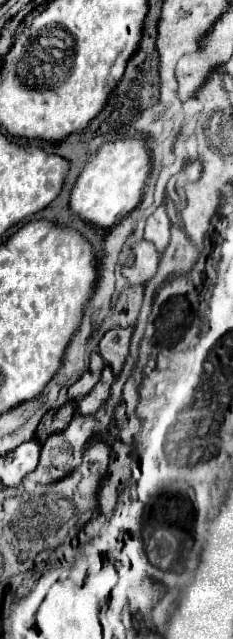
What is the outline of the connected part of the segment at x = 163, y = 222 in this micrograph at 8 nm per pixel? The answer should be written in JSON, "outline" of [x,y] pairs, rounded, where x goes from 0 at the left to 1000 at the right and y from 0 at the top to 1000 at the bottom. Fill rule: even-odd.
{"outline":[[[678,324],[635,349],[627,349],[627,358],[618,358],[618,374],[661,380],[678,396],[704,396],[721,380],[730,380],[730,343],[712,336],[712,327],[704,324]]]}

